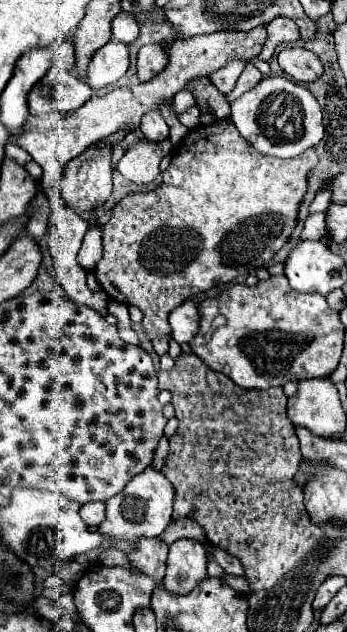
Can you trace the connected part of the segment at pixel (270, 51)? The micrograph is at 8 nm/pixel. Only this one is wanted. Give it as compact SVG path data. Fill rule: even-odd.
M283 16L273 18L273 22L267 24L267 30L269 30L269 40L267 40L263 52L259 54L261 60L269 60L275 54L275 48L279 44L289 44L289 42L295 42L301 38L295 22L291 22L289 18L283 18Z

